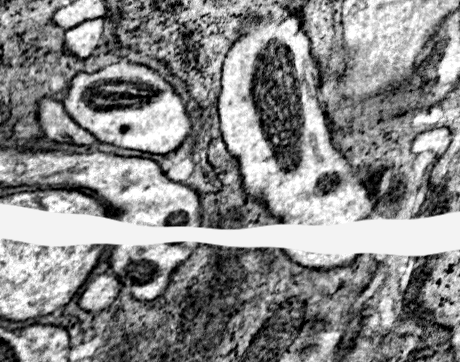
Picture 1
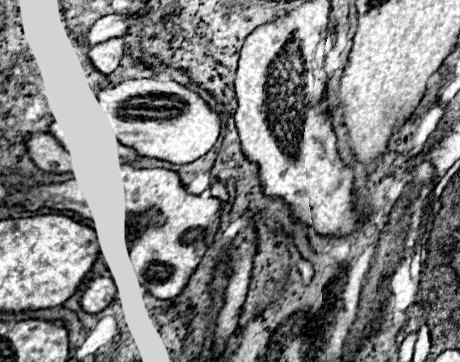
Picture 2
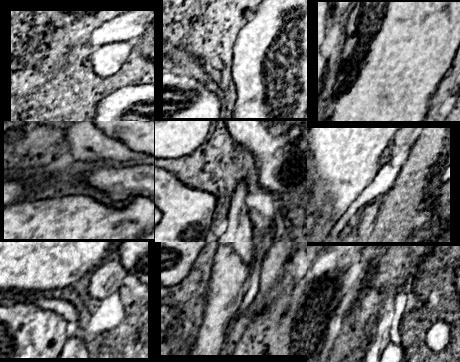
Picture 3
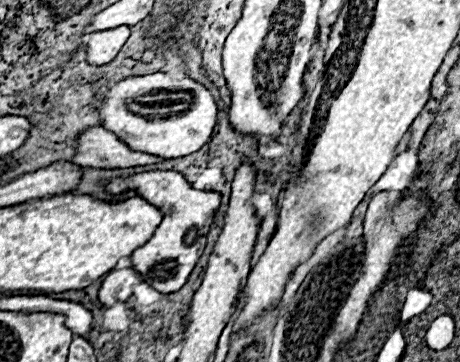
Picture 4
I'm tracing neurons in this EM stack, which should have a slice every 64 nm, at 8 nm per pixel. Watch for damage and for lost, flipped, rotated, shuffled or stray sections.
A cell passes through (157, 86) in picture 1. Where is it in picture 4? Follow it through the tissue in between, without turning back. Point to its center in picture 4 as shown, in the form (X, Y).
(181, 135)

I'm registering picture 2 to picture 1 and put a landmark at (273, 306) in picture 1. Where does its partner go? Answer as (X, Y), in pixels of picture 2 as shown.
(285, 303)

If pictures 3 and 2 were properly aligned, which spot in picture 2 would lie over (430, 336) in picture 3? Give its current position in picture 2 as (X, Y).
(451, 316)

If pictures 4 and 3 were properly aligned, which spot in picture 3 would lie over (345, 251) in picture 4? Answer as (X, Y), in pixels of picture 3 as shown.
(344, 255)

